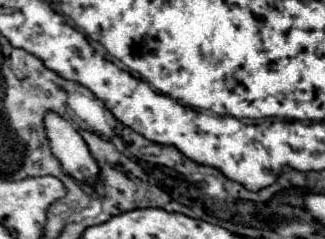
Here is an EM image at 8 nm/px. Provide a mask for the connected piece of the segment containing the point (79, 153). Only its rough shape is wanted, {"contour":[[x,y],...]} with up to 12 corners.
{"contour":[[44,115],[50,151],[64,171],[94,183],[100,169],[78,131]]}

